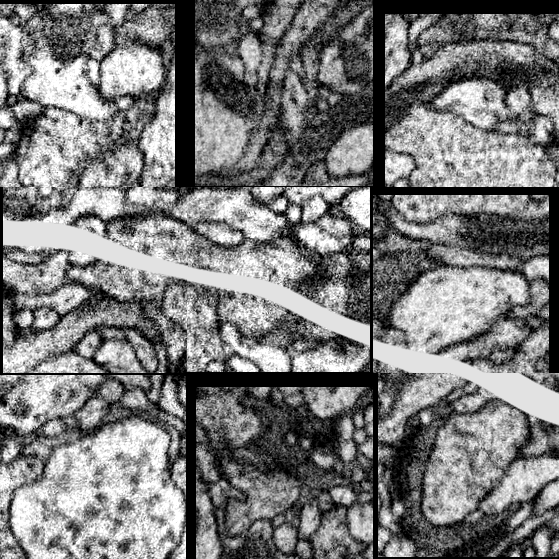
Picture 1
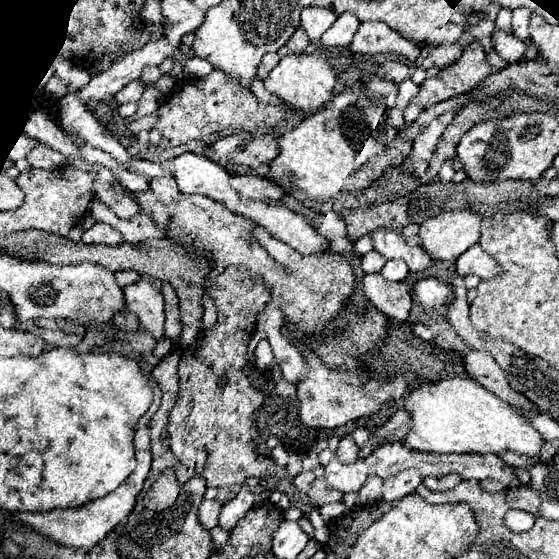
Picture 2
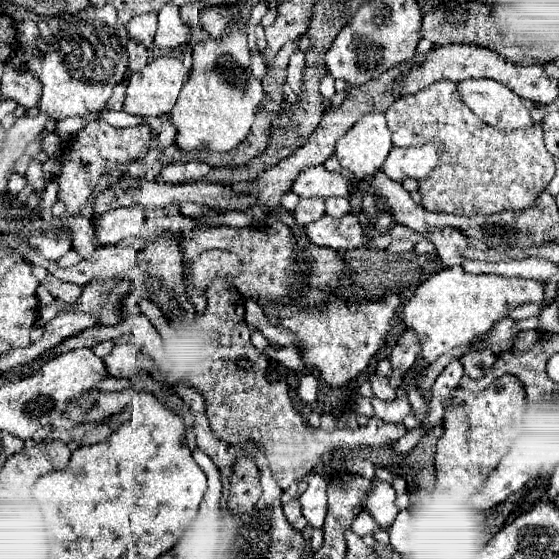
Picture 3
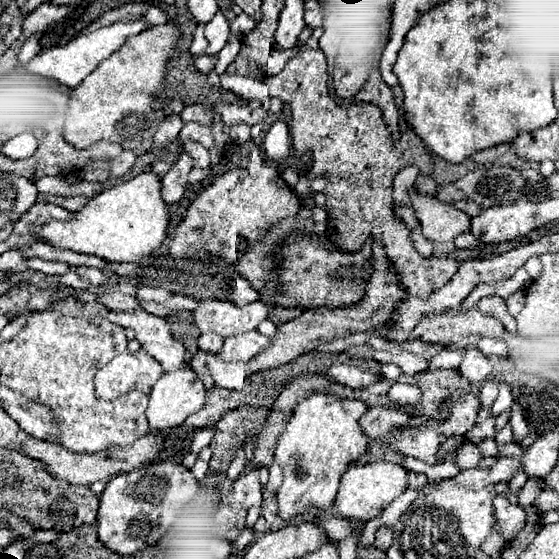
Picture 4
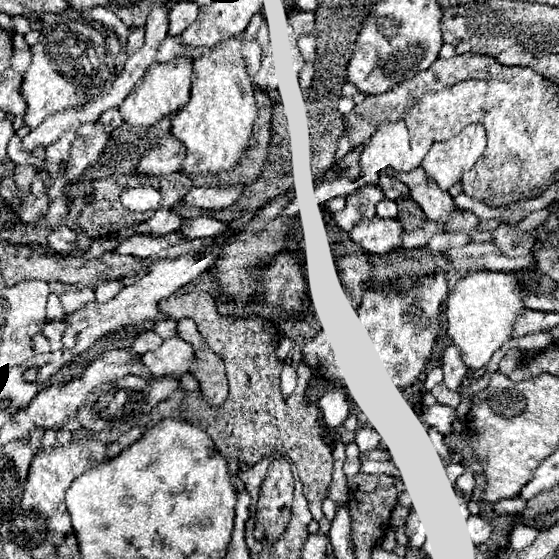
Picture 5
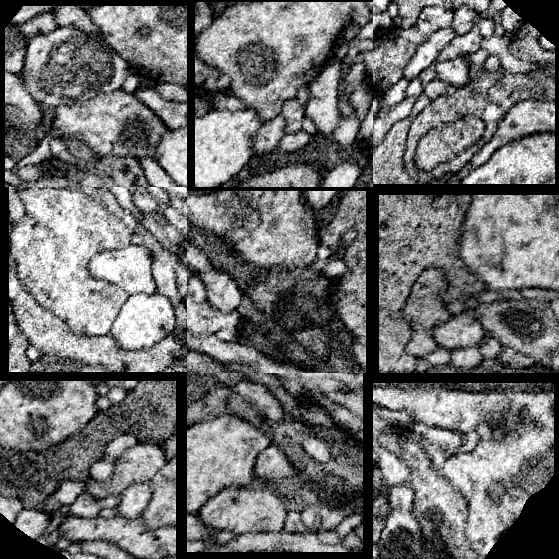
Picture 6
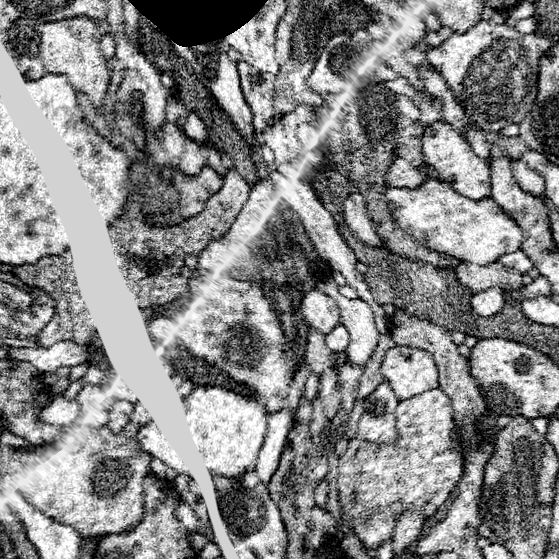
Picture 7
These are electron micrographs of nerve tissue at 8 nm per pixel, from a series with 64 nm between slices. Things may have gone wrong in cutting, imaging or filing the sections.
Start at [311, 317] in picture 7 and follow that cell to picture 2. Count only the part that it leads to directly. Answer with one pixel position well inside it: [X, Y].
[393, 299]

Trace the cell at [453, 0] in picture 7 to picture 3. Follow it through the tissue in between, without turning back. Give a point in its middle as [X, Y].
[25, 90]

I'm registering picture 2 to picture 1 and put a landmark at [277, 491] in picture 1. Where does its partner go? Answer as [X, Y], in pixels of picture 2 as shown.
[227, 466]

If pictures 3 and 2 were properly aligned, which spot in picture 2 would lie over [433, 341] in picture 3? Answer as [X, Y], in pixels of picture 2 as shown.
[413, 435]

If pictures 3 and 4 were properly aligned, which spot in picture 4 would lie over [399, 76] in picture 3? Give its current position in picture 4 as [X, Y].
[129, 460]

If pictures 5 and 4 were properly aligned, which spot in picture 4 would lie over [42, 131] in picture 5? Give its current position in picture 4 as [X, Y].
[485, 481]

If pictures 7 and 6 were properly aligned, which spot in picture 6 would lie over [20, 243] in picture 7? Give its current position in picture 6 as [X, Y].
[490, 204]

